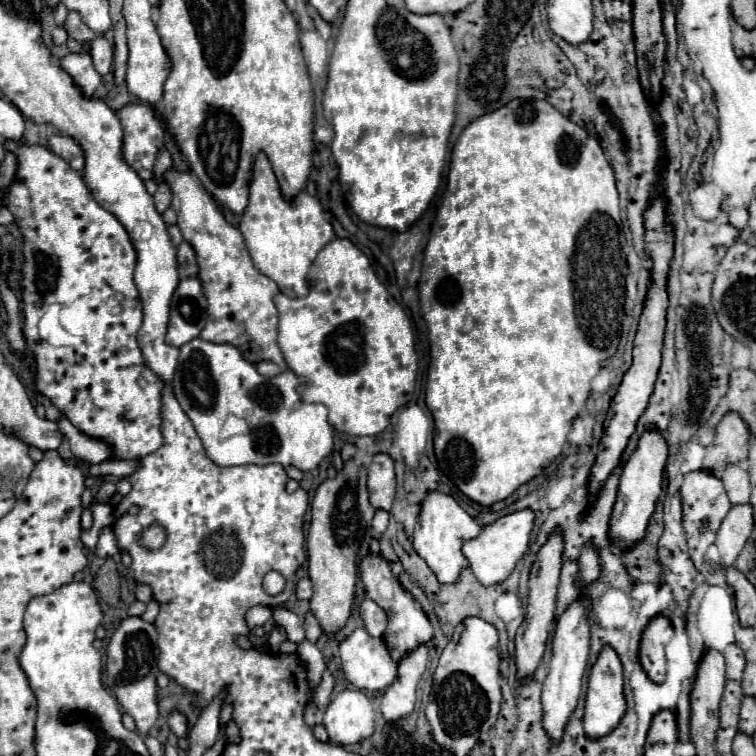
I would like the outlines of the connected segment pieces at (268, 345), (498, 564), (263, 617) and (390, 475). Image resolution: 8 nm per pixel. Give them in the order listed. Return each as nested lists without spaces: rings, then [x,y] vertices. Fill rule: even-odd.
[[[171,169],[165,173],[165,181],[173,193],[171,207],[179,215],[177,227],[197,253],[197,277],[203,281],[203,293],[207,293],[209,319],[199,337],[203,341],[235,345],[253,365],[271,361],[279,365],[281,371],[287,371],[287,363],[277,347],[277,309],[273,305],[273,297],[279,293],[277,283],[253,267],[241,233],[227,223],[193,173],[177,173]]]
[[[521,509],[521,511],[509,513],[509,515],[499,517],[497,521],[489,523],[489,525],[483,525],[479,537],[463,543],[463,555],[467,557],[469,567],[473,569],[475,577],[483,585],[495,585],[495,583],[501,583],[501,581],[505,581],[509,577],[515,563],[523,557],[523,553],[529,547],[533,517],[535,515],[533,515],[531,509]]]
[[[255,605],[245,615],[245,621],[247,621],[249,629],[253,629],[257,625],[265,625],[269,619],[271,619],[271,609],[265,607],[265,605]]]
[[[387,453],[373,455],[373,461],[369,465],[369,479],[367,479],[369,499],[375,509],[391,509],[393,497],[395,497],[395,471],[393,471],[393,459]]]

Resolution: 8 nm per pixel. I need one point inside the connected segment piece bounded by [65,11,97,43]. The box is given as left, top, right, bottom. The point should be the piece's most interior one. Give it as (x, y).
(74, 24)

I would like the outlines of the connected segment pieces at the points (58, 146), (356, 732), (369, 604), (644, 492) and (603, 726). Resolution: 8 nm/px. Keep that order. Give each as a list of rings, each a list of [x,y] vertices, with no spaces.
[[[53,135],[53,137],[49,137],[49,147],[55,155],[63,157],[71,165],[71,169],[83,171],[83,151],[71,137]]]
[[[345,689],[329,703],[323,725],[329,733],[329,741],[355,745],[373,735],[375,711],[363,691]]]
[[[369,597],[363,599],[359,613],[361,613],[361,619],[365,621],[365,629],[369,631],[369,635],[381,637],[385,627],[387,627],[387,613],[375,601],[371,601]]]
[[[643,433],[643,437],[639,437],[637,449],[631,453],[629,461],[623,467],[617,503],[615,503],[613,515],[611,515],[611,537],[613,537],[613,543],[619,545],[621,549],[627,549],[627,547],[635,545],[639,539],[643,539],[649,517],[655,511],[655,501],[661,493],[665,461],[667,461],[665,437],[661,433]]]
[[[603,645],[597,661],[589,669],[589,681],[587,681],[587,697],[585,697],[585,733],[587,737],[603,737],[611,729],[617,727],[619,719],[625,713],[625,697],[623,697],[623,667],[621,661],[611,645]]]

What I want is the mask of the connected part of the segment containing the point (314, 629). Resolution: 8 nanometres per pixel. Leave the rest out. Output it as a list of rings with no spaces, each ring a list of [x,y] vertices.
[[[307,613],[307,615],[305,615],[305,633],[306,638],[312,643],[316,643],[323,634],[320,625],[317,625],[317,621],[313,619],[313,615],[311,615],[311,613]]]

